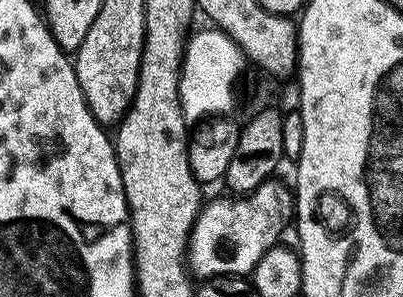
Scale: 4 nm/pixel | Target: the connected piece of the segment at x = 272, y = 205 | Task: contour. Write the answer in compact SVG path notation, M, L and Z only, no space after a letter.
M276 180L262 182L252 194L226 196L206 203L199 211L187 242L187 264L196 279L206 280L216 274L247 276L265 252L280 241L283 225L293 214L293 194Z

